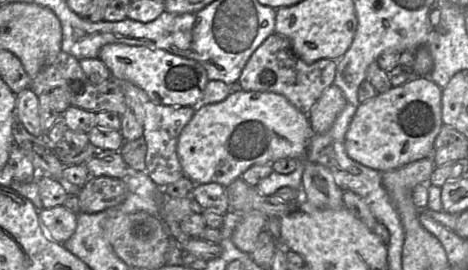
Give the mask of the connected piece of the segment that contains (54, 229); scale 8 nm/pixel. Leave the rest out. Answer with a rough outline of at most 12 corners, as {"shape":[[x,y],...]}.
{"shape":[[63,205],[40,210],[49,237],[60,244],[77,227],[77,214]]}

